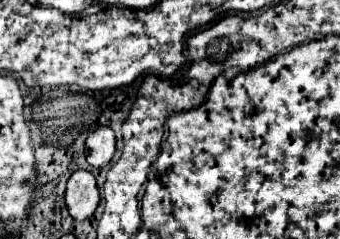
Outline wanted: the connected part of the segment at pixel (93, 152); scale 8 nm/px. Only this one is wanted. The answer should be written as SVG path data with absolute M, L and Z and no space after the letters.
M99 126L95 128L89 138L87 138L87 162L95 168L101 168L109 164L109 160L115 154L115 134L109 126Z

